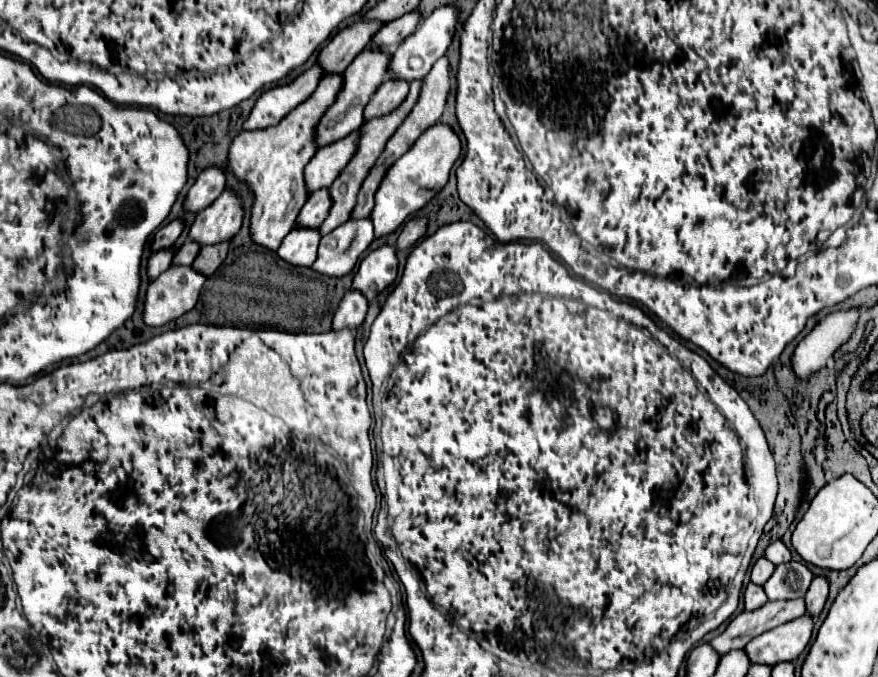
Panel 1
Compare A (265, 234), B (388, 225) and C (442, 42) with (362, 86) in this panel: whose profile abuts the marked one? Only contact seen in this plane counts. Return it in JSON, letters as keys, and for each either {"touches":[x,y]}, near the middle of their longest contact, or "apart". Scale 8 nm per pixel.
{"A":{"touches":[323,111]},"B":"apart","C":{"touches":[387,64]}}

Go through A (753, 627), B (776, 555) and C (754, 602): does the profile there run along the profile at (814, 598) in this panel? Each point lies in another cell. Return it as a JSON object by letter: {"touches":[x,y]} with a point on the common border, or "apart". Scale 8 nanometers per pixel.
{"A":{"touches":[804,605]},"B":"apart","C":"apart"}

